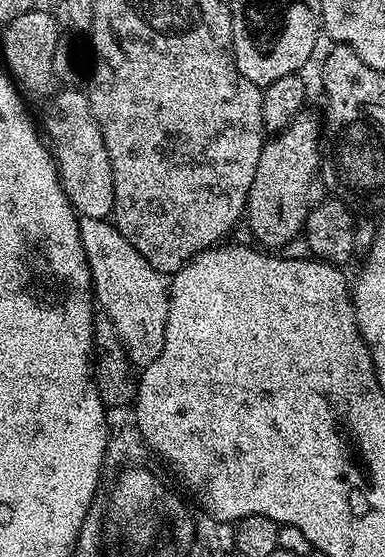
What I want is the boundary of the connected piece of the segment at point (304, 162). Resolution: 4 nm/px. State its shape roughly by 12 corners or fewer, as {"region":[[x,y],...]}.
{"region":[[320,123],[263,142],[244,219],[266,249],[303,234]]}

